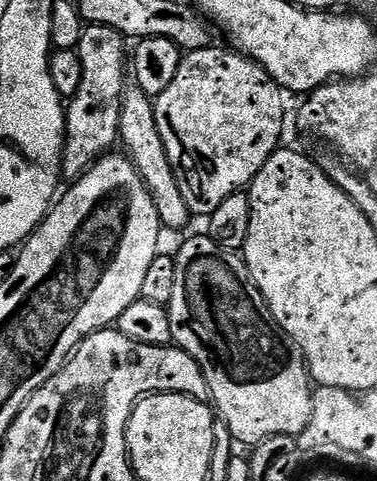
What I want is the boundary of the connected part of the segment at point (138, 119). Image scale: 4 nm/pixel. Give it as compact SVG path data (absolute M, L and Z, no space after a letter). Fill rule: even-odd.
M138 87L128 88L121 103L121 123L119 124L119 141L122 152L131 158L135 169L141 175L149 195L153 199L153 207L157 207L159 224L164 230L183 229L193 214L185 203L185 195L181 195L181 187L177 187L177 175L173 175L173 167L169 163L169 155L165 155L165 143L161 143L161 131L157 131L155 103Z

